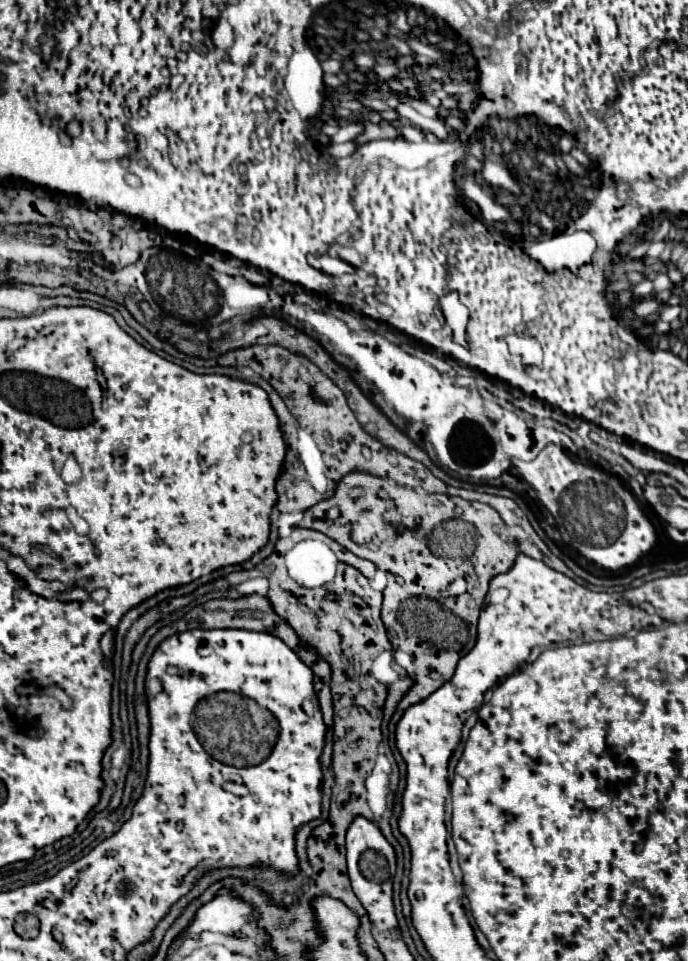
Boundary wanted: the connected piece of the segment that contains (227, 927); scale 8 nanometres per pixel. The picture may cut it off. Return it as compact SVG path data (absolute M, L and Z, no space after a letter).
M221 888L213 896L213 900L197 908L195 918L187 930L191 930L191 934L211 932L225 936L241 936L247 910L249 904L243 898L231 896L231 888Z

